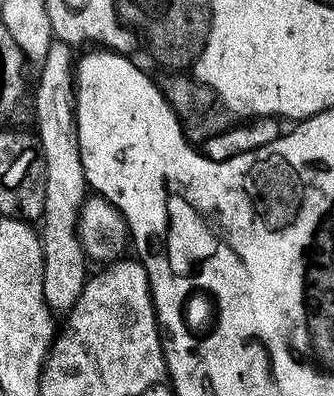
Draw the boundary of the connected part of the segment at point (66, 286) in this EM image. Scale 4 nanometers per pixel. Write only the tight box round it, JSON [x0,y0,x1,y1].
[33,40,87,315]

